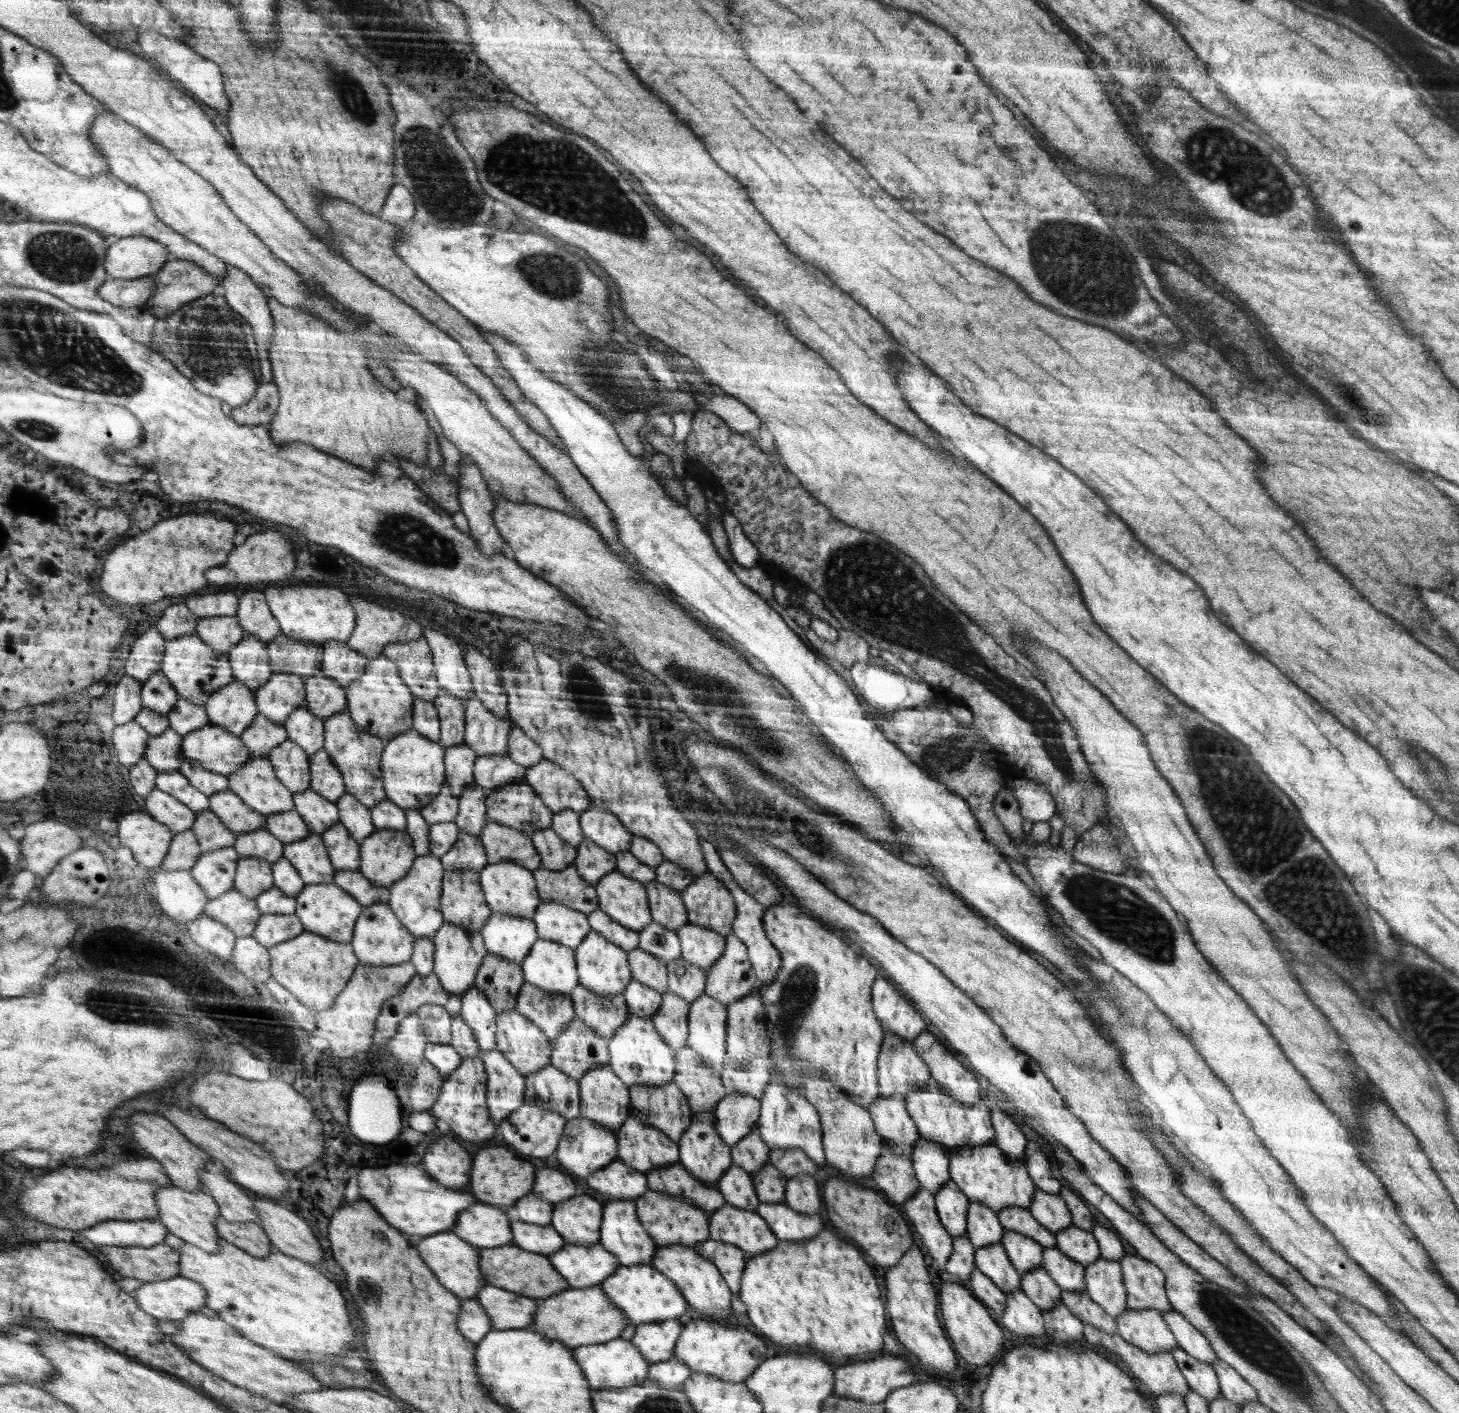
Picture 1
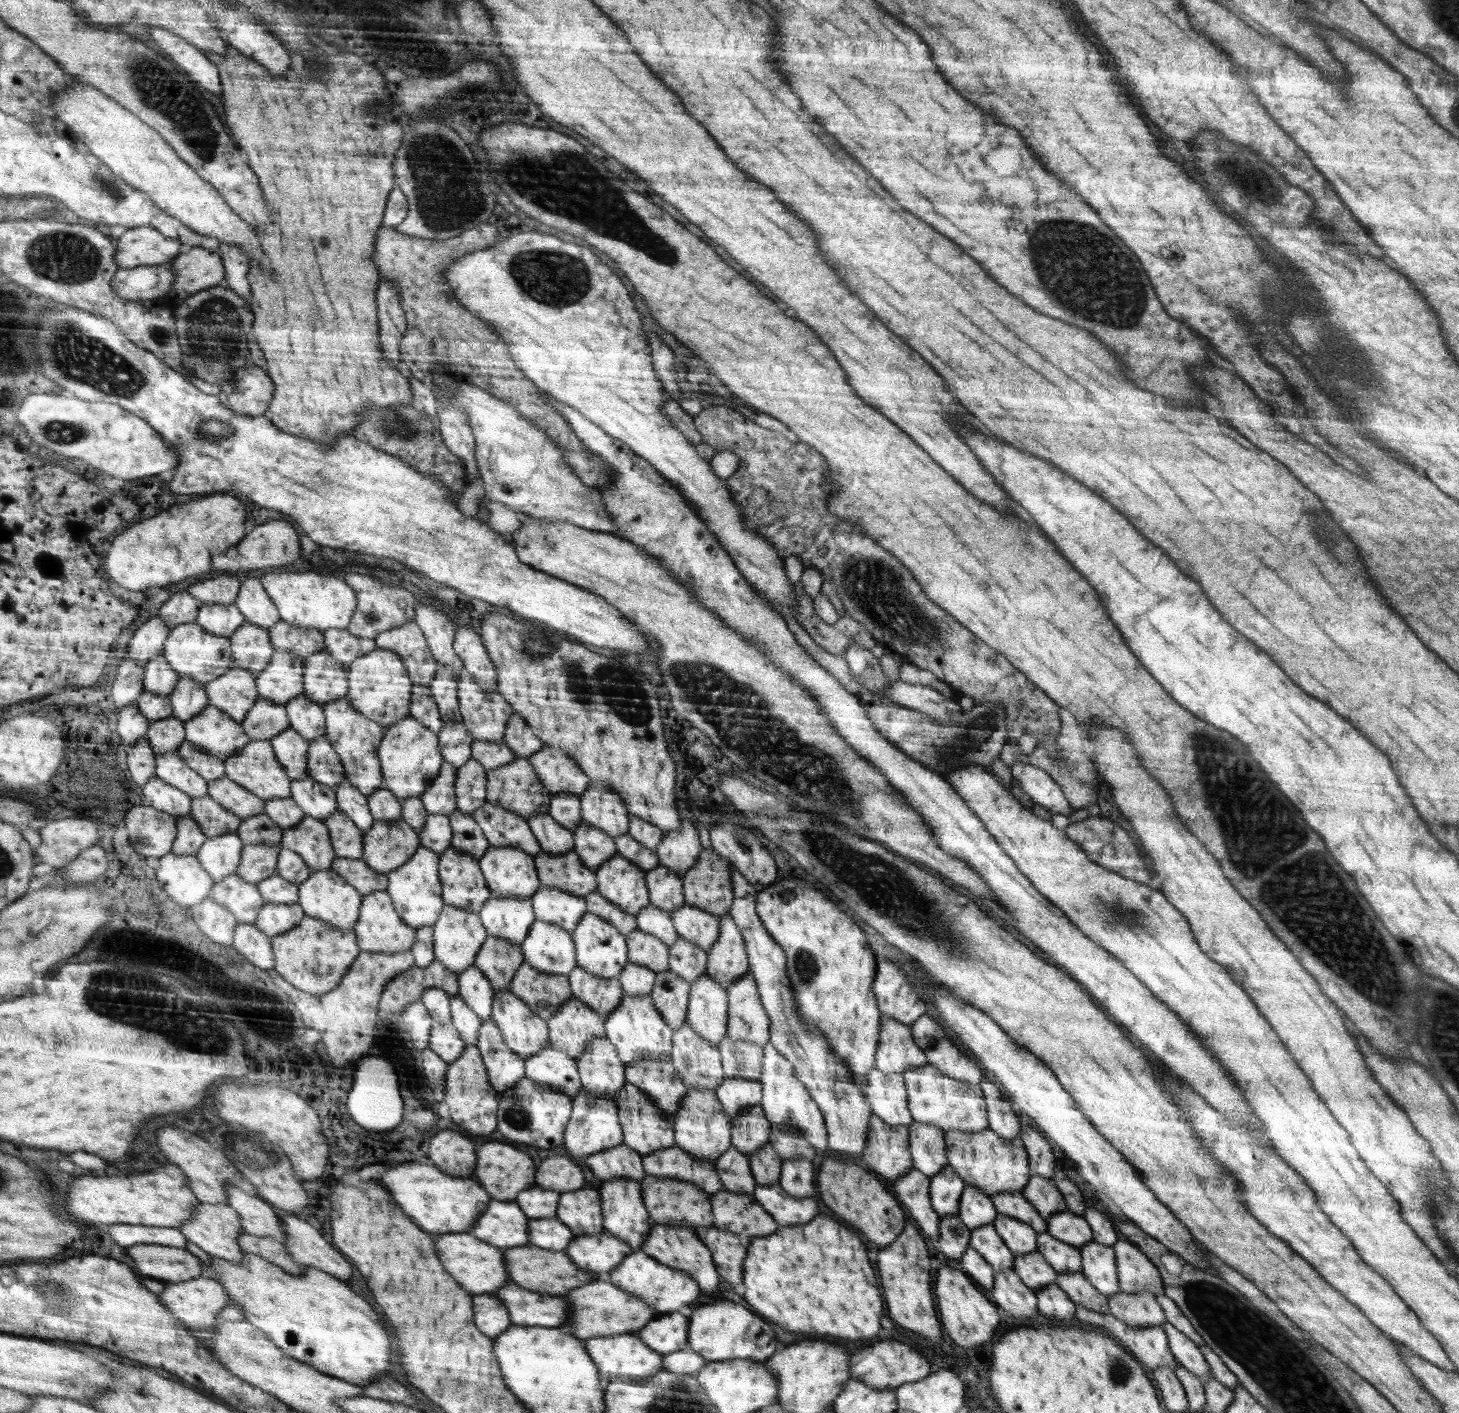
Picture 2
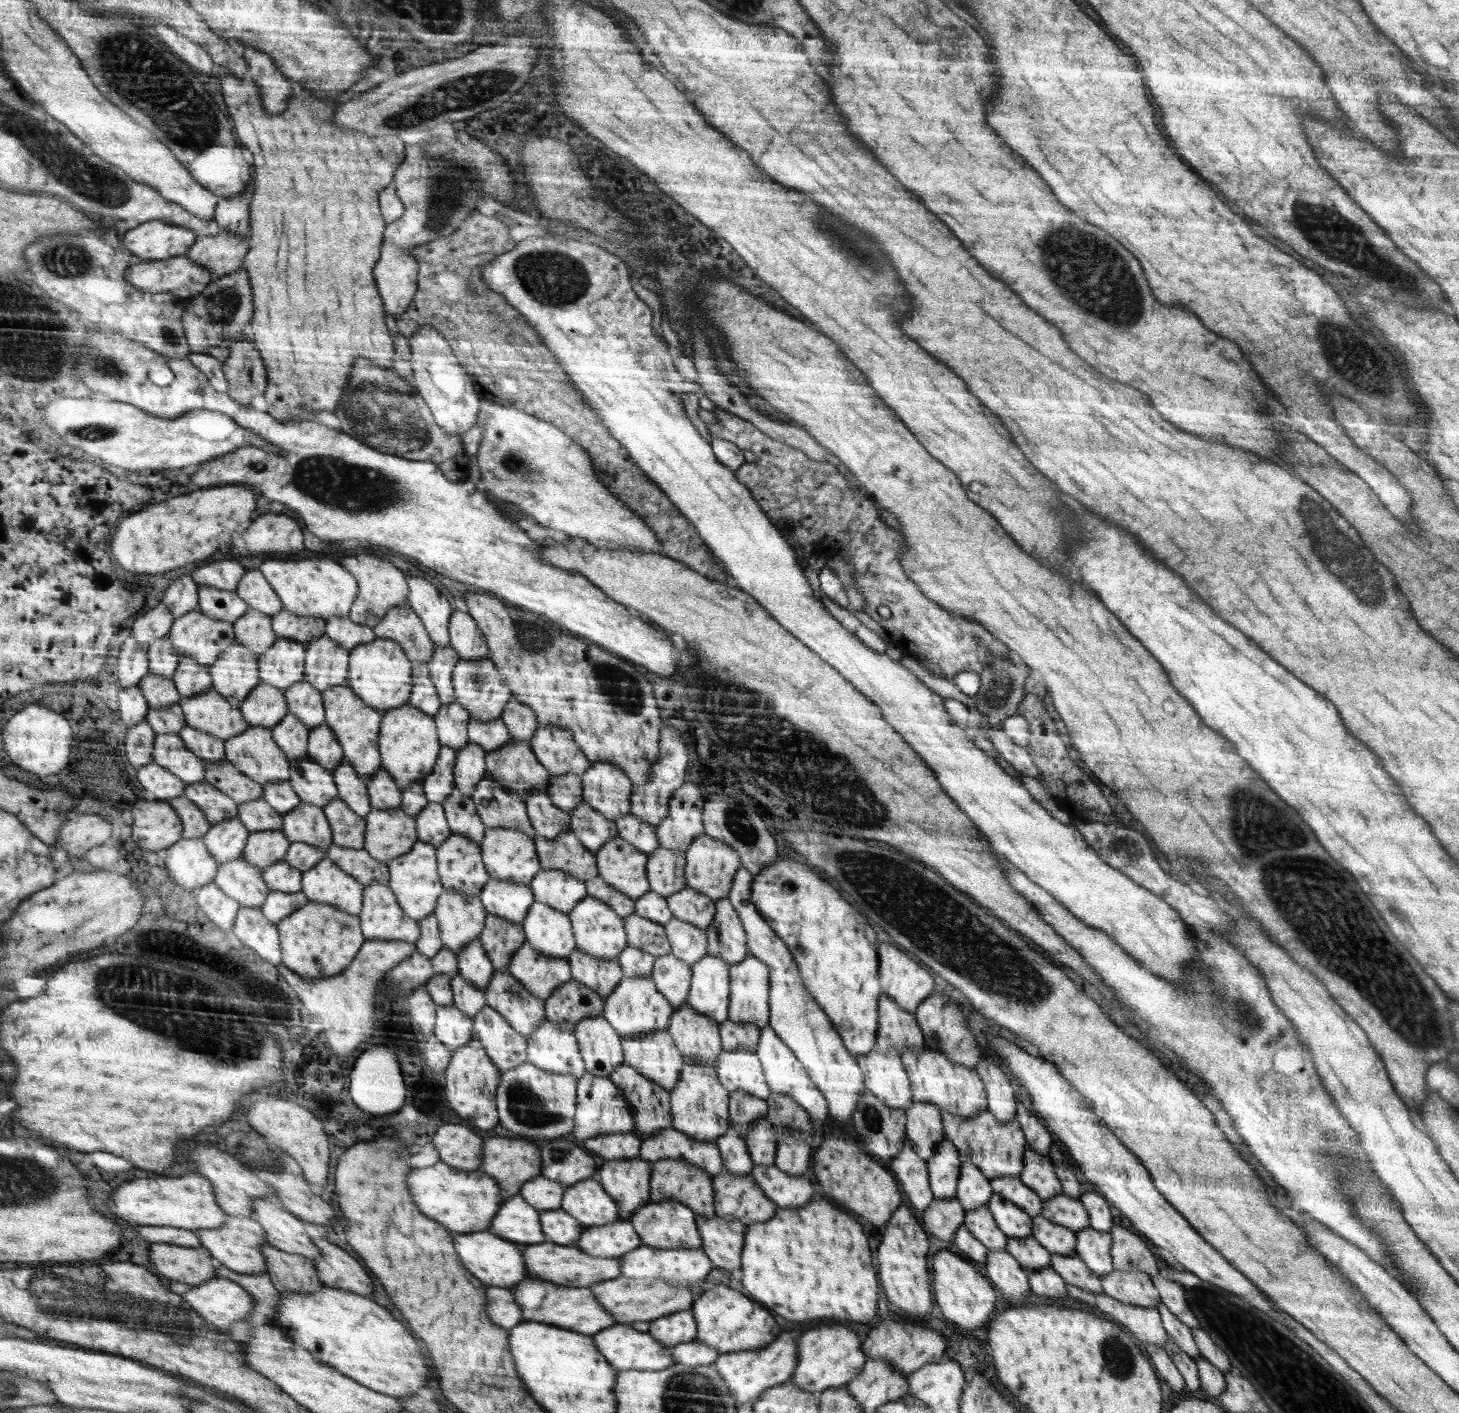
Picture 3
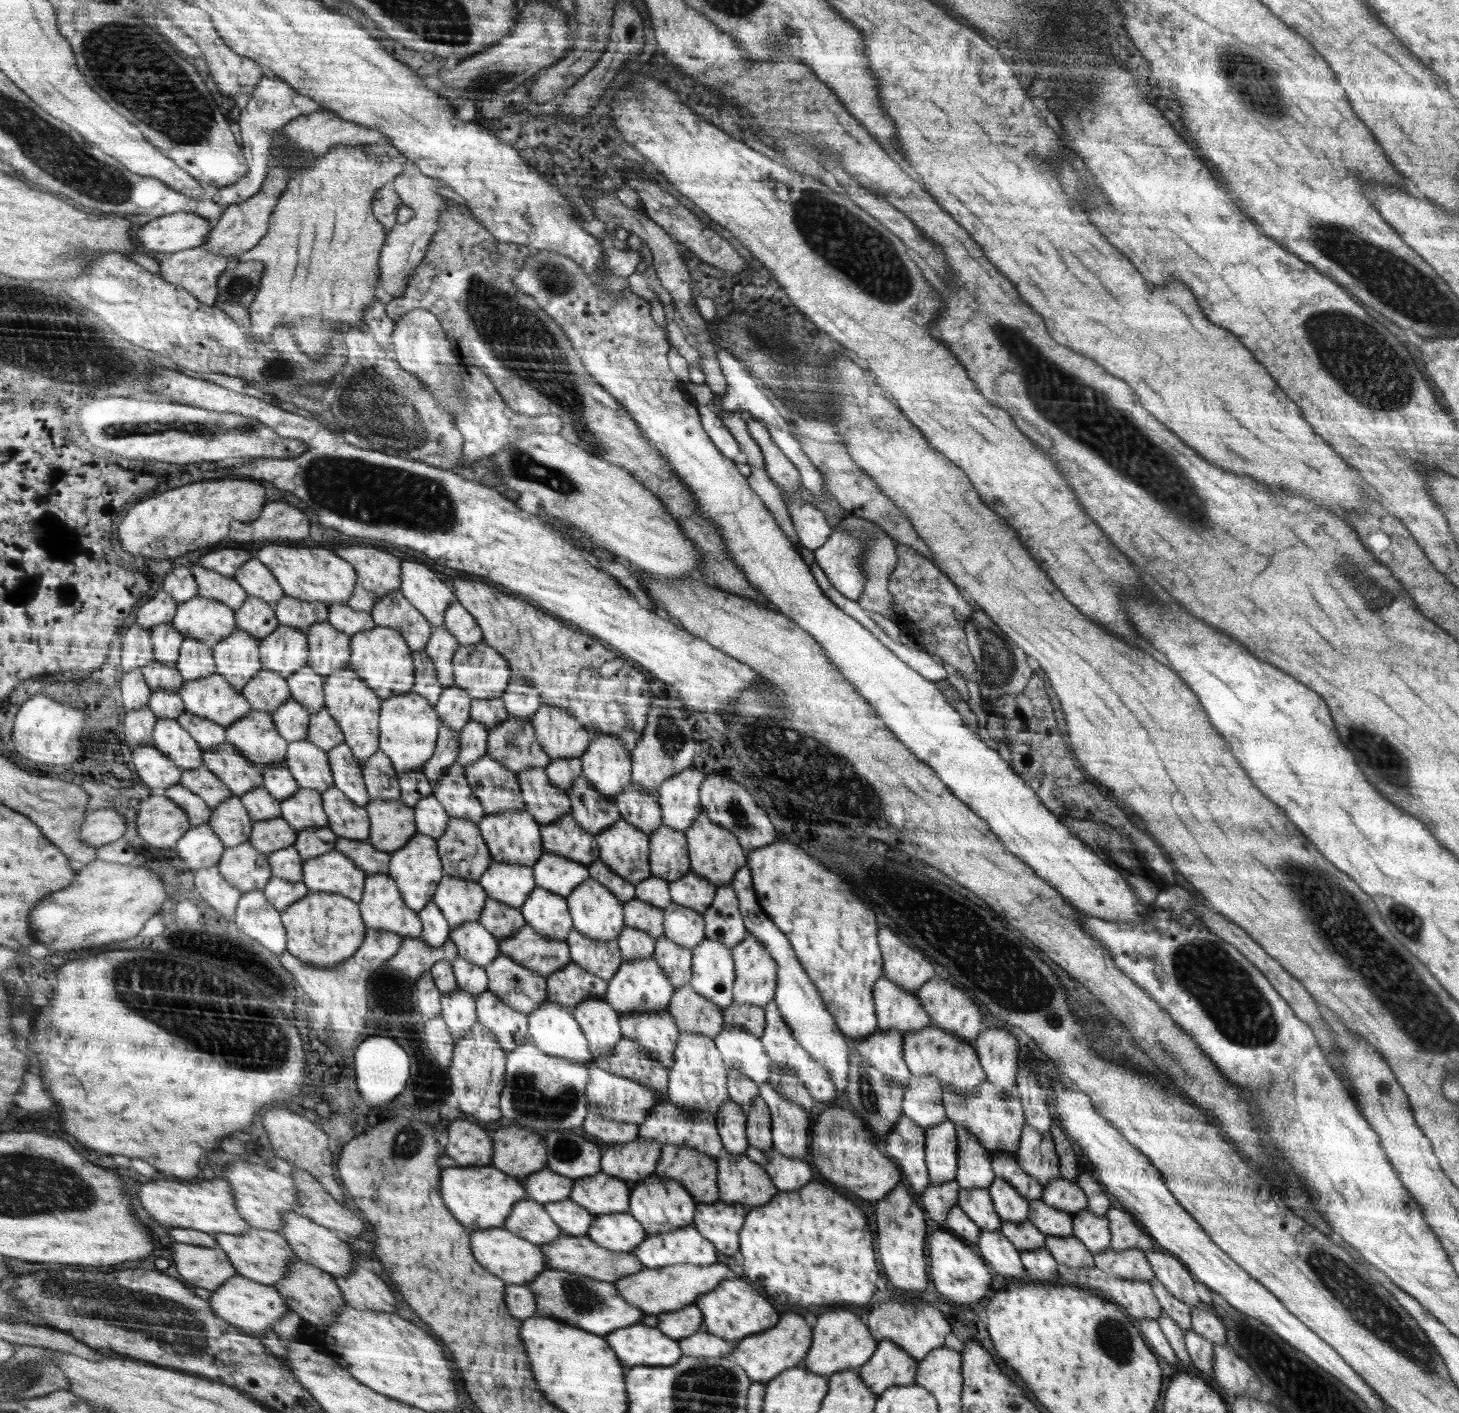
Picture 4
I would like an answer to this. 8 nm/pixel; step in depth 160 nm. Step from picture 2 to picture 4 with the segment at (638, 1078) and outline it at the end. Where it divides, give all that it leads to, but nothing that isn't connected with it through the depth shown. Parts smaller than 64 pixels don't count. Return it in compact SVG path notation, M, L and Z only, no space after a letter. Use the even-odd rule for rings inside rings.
M664 1009L655 1013L628 1013L619 1019L623 1038L644 1046L654 1061L670 1068L681 1032L672 1015Z

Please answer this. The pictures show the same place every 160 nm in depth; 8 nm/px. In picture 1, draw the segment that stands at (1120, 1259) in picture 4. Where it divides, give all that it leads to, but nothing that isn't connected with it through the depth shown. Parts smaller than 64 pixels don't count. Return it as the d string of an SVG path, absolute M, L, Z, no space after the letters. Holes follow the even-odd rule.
M1126 1310L1116 1318L1117 1334L1143 1351L1172 1354L1177 1345L1175 1335L1158 1310Z

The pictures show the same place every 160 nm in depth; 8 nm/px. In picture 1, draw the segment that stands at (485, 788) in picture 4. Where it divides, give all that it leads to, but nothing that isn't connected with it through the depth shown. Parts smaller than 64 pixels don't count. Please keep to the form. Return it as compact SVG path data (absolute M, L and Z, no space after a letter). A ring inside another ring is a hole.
M488 821L482 828L480 839L486 848L488 864L514 862L532 872L542 866L533 840L520 830Z

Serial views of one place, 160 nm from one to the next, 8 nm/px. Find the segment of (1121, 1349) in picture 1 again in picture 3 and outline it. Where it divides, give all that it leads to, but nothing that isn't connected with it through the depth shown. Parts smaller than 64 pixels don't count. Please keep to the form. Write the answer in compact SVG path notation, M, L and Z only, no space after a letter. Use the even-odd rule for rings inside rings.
M1068 1283L1066 1288L1070 1301L1094 1310L1096 1314L1104 1314L1104 1317L1110 1318L1120 1327L1130 1330L1130 1334L1144 1346L1151 1344L1163 1348L1165 1345L1169 1335L1163 1328L1157 1308L1142 1308L1134 1304L1116 1302L1104 1291L1100 1294L1091 1293Z

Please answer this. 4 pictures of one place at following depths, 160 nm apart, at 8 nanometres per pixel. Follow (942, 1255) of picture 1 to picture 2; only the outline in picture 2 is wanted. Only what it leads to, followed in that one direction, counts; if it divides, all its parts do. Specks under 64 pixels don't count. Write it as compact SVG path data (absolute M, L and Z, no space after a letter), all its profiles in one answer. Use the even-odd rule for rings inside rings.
M913 1166L904 1177L894 1182L893 1188L899 1194L900 1202L908 1207L909 1216L935 1243L939 1237L939 1214L932 1208L930 1177Z

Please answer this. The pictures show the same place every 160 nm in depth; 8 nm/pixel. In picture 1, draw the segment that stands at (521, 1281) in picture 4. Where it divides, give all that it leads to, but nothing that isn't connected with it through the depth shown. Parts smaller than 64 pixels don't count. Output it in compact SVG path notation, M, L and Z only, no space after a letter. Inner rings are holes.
M451 1230L420 1240L418 1248L420 1254L424 1254L424 1262L428 1262L432 1270L436 1270L436 1278L440 1278L440 1282L444 1282L444 1286L448 1286L448 1290L457 1295L461 1301L464 1298L476 1298L480 1289L487 1285L487 1279L483 1277L482 1267L479 1265L480 1248L466 1242Z

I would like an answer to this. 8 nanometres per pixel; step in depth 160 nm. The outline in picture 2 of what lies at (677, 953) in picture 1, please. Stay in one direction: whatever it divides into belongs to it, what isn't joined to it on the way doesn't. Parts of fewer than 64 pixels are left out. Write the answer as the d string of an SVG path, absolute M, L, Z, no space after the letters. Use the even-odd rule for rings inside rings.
M649 904L642 912L638 913L635 916L635 921L638 929L660 937L668 948L678 937L671 916L652 904Z

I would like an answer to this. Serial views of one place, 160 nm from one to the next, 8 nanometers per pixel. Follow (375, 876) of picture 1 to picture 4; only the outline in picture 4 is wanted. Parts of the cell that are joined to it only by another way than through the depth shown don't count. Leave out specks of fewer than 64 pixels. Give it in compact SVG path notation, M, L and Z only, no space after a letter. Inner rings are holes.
M400 799L396 801L372 800L365 806L367 813L370 815L371 831L369 842L380 852L392 854L396 850L403 849L403 846L411 841L416 826L414 826L415 810L405 805Z

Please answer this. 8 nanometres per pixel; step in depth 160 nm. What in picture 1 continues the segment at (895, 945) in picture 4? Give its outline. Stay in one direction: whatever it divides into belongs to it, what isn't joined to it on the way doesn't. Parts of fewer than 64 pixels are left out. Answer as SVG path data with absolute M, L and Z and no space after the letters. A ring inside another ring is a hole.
M880 977L880 982L874 982L872 986L872 1006L886 1032L893 1032L911 1043L926 1028L920 1014L902 998L898 988L894 988L890 980L886 982L884 977Z

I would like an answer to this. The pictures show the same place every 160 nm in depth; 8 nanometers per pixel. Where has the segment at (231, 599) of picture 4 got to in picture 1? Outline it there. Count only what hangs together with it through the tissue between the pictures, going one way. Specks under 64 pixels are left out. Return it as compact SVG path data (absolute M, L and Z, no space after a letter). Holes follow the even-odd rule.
M237 616L206 617L199 621L197 633L216 650L230 654L246 632Z

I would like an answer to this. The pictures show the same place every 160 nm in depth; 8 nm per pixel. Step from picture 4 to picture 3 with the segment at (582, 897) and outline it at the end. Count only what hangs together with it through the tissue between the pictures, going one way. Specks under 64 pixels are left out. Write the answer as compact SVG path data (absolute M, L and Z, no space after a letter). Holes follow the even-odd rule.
M587 896L569 912L569 915L571 925L574 927L575 943L580 950L594 958L617 961L623 954L623 950L630 944L627 941L626 923L623 918L598 898Z

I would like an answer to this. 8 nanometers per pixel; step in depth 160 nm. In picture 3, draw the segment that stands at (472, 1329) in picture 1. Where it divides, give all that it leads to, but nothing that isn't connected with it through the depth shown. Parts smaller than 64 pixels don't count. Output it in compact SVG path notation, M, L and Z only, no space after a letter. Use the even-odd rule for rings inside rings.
M487 1287L487 1304L487 1316L494 1326L509 1332L523 1322L522 1310L511 1288Z

